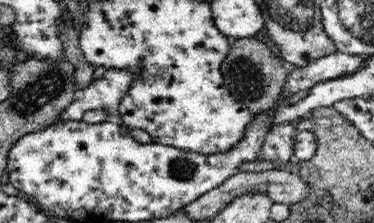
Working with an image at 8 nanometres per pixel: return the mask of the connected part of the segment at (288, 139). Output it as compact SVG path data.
M277 124L271 127L261 149L258 150L257 159L266 159L277 163L295 160L293 157L297 129L295 124Z

